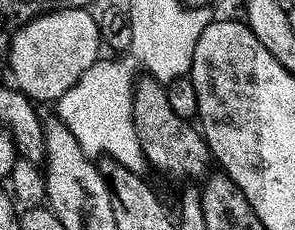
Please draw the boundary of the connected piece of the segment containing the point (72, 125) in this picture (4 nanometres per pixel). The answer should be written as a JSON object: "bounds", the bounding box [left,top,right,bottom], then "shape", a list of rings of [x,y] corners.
{"bounds":[56,59,144,174],"shape":[[[99,59],[95,65],[88,67],[88,71],[84,71],[84,75],[80,75],[73,87],[64,91],[64,95],[58,98],[56,117],[72,133],[87,157],[103,157],[141,174],[144,158],[134,130],[135,81],[136,72],[134,73],[128,62]]]}

